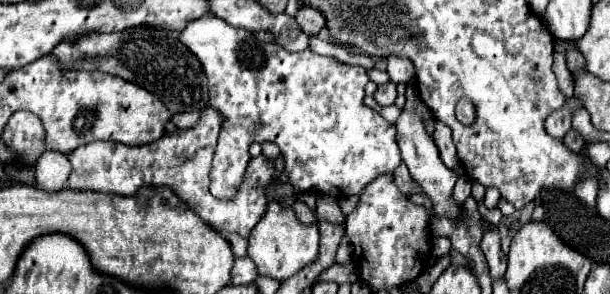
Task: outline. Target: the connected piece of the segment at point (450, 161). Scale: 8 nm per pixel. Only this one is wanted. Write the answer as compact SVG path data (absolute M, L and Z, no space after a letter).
M435 121L435 131L433 131L433 141L435 145L439 147L439 153L441 153L441 159L447 167L455 167L459 161L457 161L457 153L455 153L455 145L453 145L453 139L451 139L451 127L441 123L441 121Z

